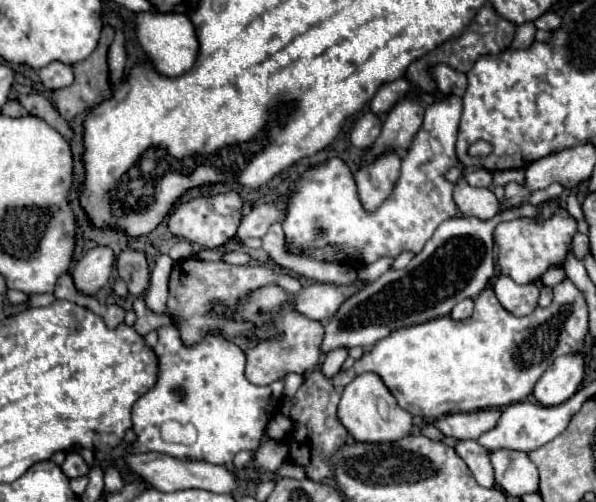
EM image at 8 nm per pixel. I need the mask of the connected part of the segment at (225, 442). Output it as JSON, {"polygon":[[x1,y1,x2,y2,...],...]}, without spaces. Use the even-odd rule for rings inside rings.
{"polygon":[[175,325,159,327,157,335,157,381,133,405,131,421,137,439,129,445,127,453,135,455,155,451,179,459,199,459,215,465,227,465,239,451,257,449,271,419,267,413,273,413,283,399,285,379,267,387,251,385,245,377,247,359,243,357,243,349,225,337,205,337,195,345,187,345],[169,419,193,423,197,429,197,443,189,447,163,441,159,427]]}

